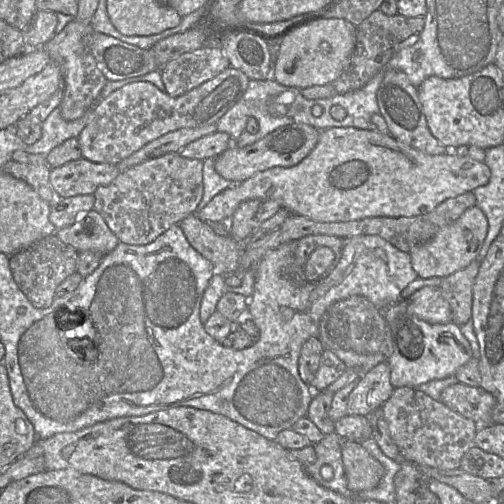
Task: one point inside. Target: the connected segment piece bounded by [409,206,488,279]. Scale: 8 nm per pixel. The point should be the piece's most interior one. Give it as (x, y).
(456, 245)

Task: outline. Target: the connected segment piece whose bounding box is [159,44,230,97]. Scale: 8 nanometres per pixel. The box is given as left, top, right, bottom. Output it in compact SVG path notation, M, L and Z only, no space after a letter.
M206 44L167 62L159 70L165 93L178 97L214 78L229 66L229 60L219 46Z

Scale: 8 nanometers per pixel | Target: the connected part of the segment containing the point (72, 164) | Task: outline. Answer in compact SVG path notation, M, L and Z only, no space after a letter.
M81 157L52 168L49 183L56 198L93 195L98 187L110 184L119 174L117 165L94 163Z

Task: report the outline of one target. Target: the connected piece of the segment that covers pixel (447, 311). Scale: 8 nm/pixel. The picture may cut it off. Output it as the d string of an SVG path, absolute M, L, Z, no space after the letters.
M426 286L414 292L406 300L409 313L430 324L452 322L450 304L439 286Z

